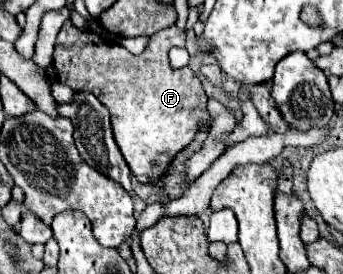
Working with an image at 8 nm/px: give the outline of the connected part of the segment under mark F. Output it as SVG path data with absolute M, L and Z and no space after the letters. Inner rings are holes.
M65 23L57 35L53 67L57 69L57 79L69 85L73 91L87 91L93 93L111 113L115 141L131 169L131 173L141 183L159 183L165 177L171 161L179 151L183 151L199 133L201 123L209 119L207 111L207 95L201 87L201 81L195 77L191 69L173 69L169 65L167 51L171 47L184 47L186 33L177 25L157 31L149 37L149 43L141 55L129 53L121 45L111 45L103 41L99 35L91 33L89 29L77 29L71 23Z

